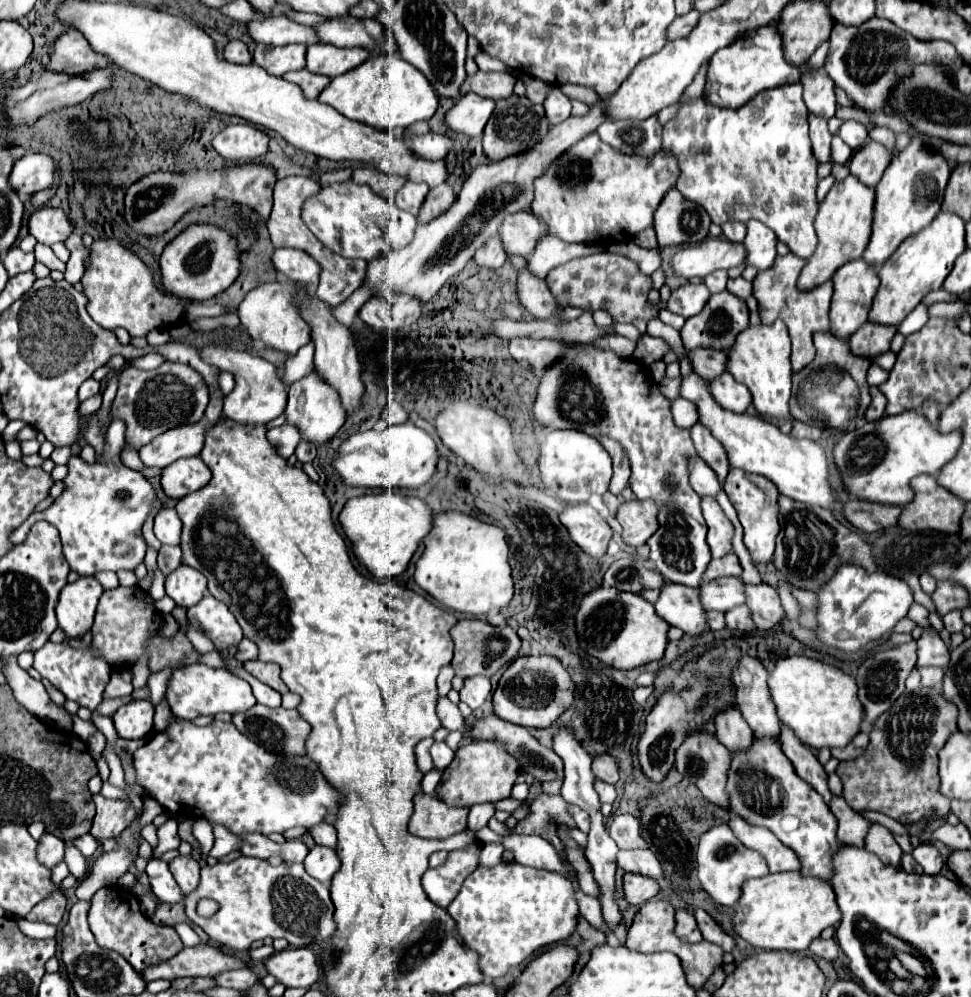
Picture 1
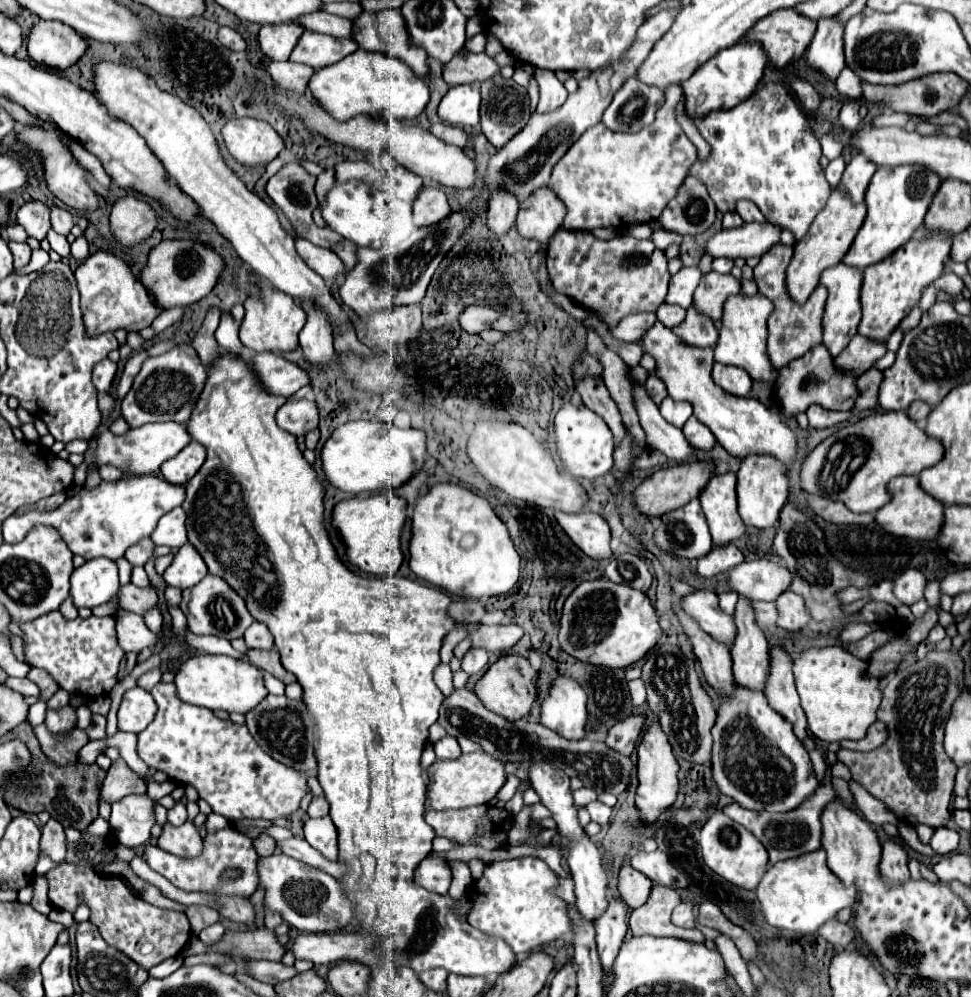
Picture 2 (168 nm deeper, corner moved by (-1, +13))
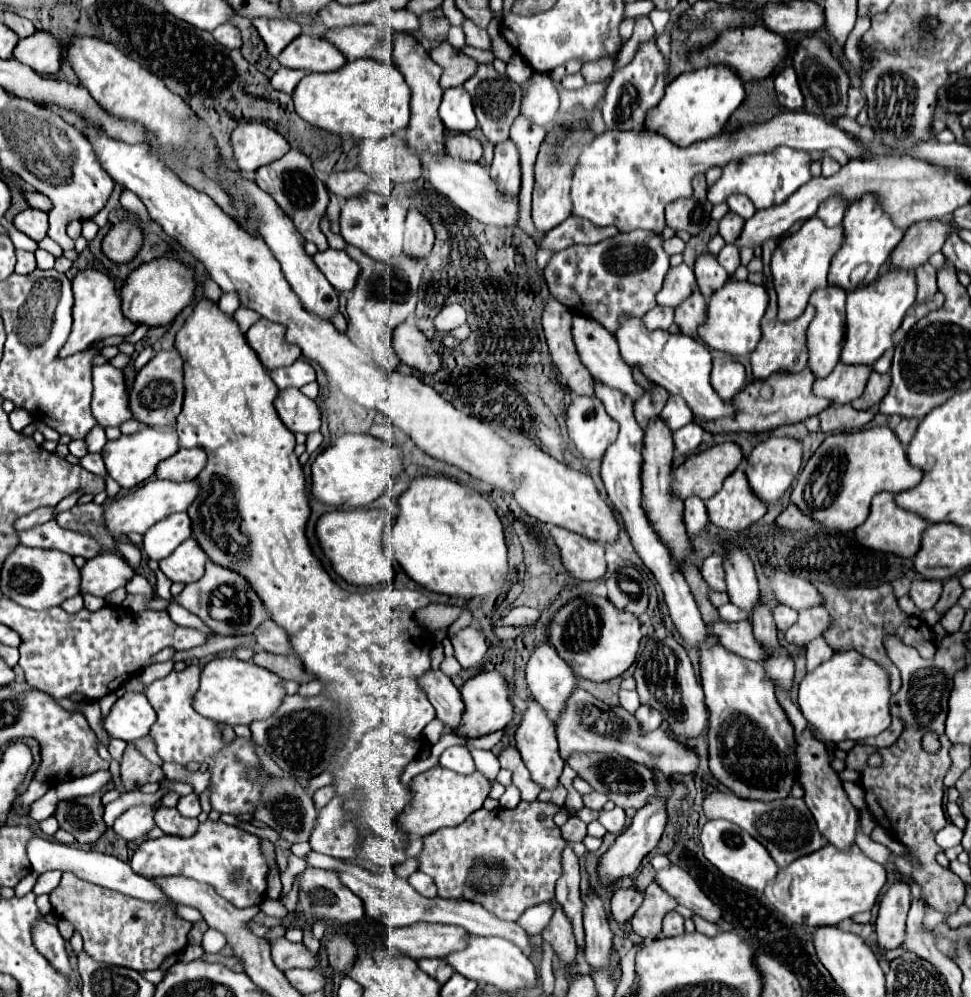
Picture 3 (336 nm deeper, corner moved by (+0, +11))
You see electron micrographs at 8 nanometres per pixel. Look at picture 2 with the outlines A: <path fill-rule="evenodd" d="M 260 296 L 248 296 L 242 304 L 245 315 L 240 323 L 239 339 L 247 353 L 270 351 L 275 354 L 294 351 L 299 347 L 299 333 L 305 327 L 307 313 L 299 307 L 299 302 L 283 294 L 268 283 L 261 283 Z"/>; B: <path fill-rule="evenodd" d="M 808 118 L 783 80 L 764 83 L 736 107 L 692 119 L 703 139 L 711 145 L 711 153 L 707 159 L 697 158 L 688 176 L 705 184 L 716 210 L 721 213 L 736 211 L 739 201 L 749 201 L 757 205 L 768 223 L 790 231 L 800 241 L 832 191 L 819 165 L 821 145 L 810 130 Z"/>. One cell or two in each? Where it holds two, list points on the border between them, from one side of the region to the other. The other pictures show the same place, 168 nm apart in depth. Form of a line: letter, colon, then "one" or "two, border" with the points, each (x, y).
A: one
B: one

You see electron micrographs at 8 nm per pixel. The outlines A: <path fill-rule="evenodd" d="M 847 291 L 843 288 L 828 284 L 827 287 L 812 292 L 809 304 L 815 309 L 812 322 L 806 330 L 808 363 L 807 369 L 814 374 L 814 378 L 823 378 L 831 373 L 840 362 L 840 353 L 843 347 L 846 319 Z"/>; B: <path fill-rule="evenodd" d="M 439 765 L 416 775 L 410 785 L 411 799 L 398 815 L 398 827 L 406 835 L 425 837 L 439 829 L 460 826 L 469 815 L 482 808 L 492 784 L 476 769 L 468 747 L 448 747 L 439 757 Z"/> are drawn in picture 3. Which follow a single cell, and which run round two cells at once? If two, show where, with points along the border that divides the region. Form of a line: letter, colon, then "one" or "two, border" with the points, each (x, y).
A: one
B: two, border (439, 764), (460, 774), (469, 774), (476, 770)

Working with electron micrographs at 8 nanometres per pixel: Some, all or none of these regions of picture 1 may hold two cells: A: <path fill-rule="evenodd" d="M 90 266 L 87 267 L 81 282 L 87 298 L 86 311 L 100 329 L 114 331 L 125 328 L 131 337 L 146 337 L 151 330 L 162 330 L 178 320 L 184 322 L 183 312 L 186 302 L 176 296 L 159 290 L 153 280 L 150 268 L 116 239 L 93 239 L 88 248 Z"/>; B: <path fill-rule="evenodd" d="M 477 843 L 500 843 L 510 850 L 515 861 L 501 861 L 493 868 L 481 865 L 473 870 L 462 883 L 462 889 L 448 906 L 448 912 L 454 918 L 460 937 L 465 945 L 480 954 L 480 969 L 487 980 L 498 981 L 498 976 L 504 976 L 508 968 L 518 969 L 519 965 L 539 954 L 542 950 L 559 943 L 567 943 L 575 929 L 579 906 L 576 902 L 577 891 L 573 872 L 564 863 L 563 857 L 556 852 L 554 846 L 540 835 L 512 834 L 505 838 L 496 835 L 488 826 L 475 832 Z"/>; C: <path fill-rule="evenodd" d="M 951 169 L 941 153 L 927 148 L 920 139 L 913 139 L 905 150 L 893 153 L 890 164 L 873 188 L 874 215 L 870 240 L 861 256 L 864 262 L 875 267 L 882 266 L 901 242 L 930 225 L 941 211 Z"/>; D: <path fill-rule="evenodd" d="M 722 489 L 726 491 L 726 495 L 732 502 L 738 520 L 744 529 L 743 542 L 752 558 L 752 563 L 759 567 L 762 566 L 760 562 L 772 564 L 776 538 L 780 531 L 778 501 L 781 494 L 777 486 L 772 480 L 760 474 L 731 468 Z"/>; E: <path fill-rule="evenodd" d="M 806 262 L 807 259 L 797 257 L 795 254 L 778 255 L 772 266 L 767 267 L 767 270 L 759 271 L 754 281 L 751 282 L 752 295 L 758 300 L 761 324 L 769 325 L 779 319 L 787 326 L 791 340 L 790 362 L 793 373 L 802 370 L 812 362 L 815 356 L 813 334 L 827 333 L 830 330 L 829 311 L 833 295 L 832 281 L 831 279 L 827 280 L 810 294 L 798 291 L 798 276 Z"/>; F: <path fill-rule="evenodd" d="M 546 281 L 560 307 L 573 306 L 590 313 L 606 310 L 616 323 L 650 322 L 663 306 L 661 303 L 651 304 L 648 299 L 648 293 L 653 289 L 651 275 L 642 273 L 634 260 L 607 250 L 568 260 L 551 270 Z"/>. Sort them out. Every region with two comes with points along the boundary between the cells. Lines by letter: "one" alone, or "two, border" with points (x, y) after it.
A: one
B: two, border (515, 861), (532, 867), (555, 870), (573, 879)
C: one
D: one
E: one
F: one

